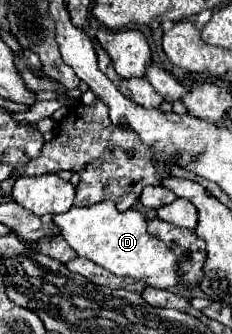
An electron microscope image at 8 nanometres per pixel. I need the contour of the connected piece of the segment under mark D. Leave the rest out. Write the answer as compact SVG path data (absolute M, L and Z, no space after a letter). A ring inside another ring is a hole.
M111 202L71 206L65 214L53 216L53 224L79 256L89 258L115 276L131 276L151 288L171 288L179 282L175 254L163 244L163 240L147 232L147 218L139 210L129 208L127 212L119 212Z

